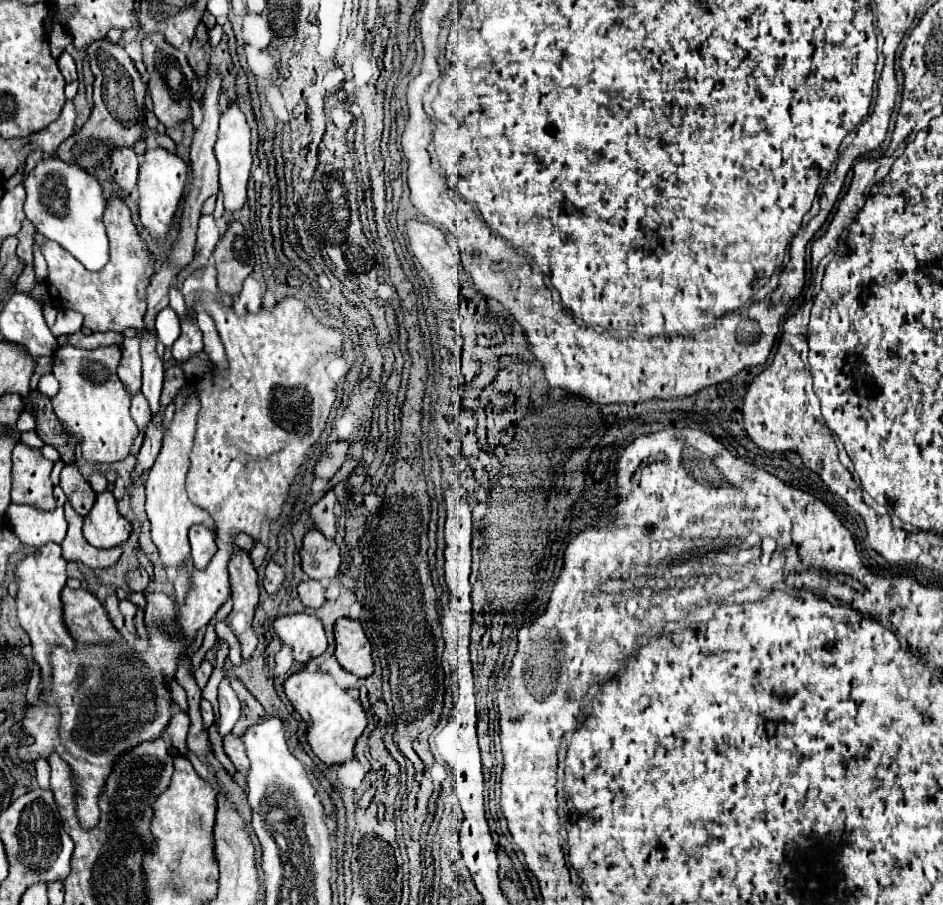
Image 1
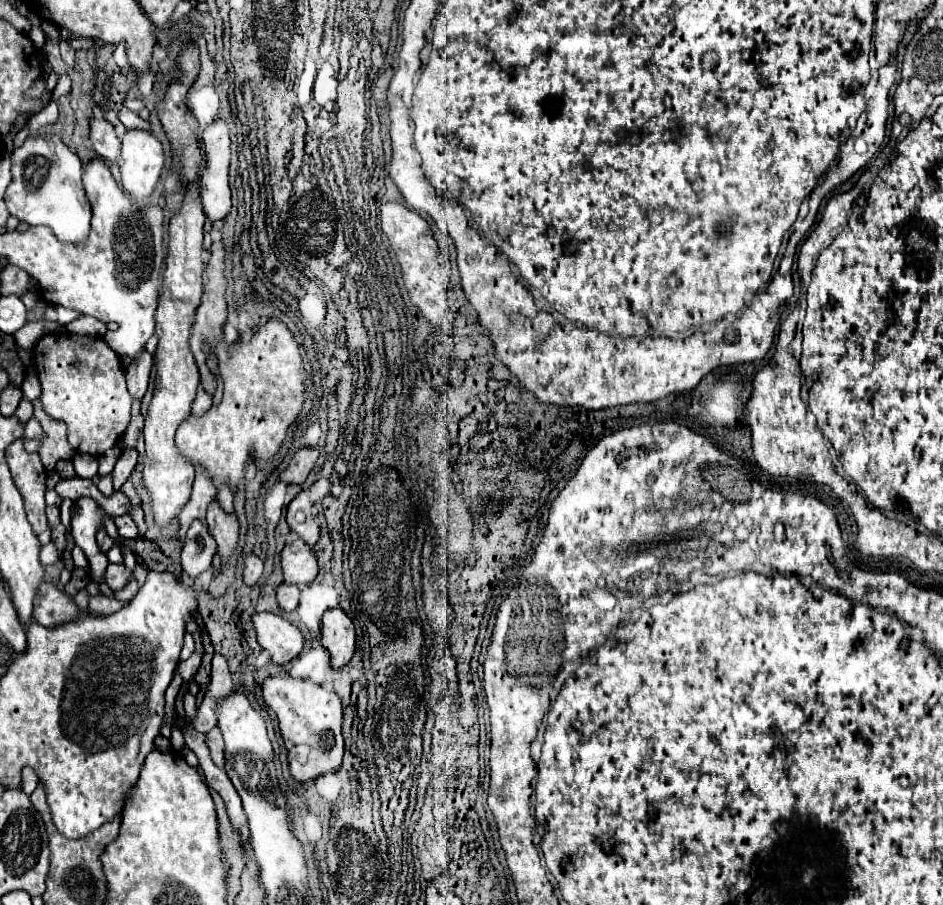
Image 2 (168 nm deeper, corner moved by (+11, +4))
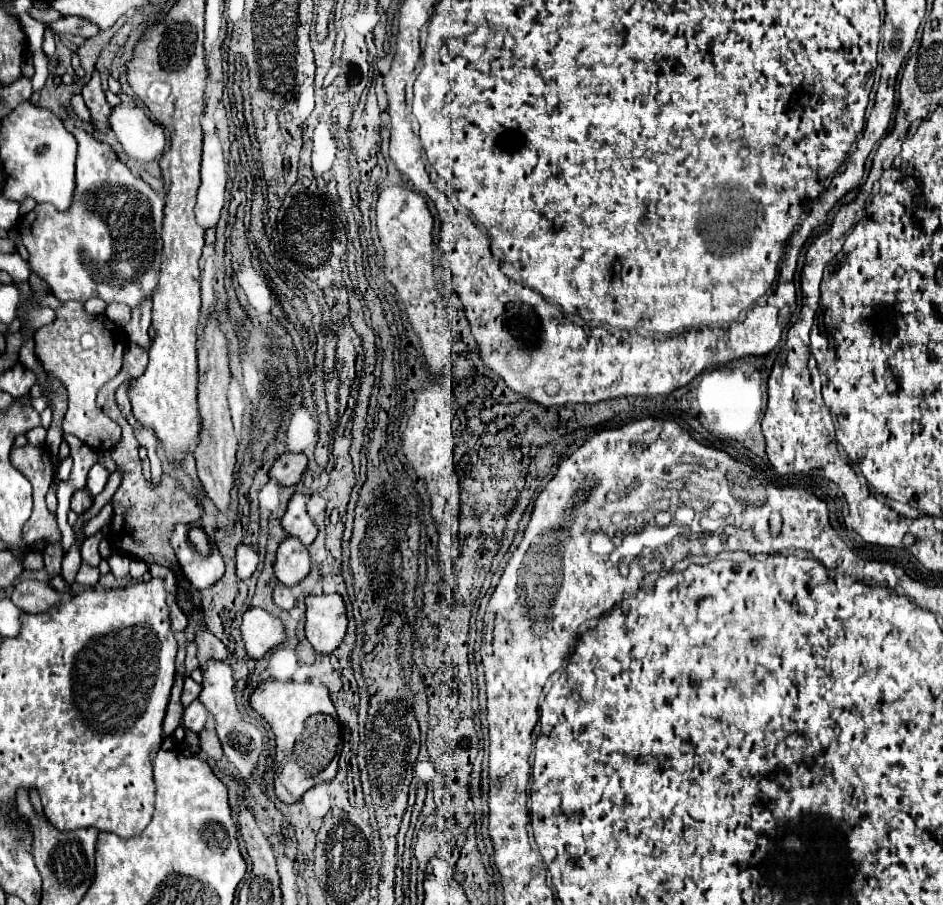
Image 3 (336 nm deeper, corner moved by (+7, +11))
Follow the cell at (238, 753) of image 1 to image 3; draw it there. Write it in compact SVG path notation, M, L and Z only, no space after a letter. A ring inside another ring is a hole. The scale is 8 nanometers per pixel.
M209 715L207 717L207 723L203 727L203 731L199 733L199 747L203 751L203 755L219 761L223 757L223 751L221 751L221 743L215 735L215 717Z

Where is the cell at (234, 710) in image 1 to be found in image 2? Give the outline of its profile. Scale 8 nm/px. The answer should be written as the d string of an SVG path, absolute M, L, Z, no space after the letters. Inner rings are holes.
M205 696L201 700L201 706L197 708L197 716L193 718L193 728L207 734L211 728L217 726L217 714L215 714L215 700L211 696Z

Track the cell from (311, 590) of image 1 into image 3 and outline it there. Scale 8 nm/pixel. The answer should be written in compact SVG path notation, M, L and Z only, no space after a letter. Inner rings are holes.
M277 583L275 591L273 591L273 601L275 601L275 605L277 605L277 607L281 607L281 609L289 611L289 609L295 605L295 593L293 593L293 589L291 589L291 587Z

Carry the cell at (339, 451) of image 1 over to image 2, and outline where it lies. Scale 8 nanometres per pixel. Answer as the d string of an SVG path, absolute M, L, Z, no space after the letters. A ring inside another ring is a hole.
M305 446L305 448L299 448L293 456L293 460L289 462L289 466L281 472L279 480L285 480L285 482L291 482L291 484L303 484L309 476L309 472L315 468L315 462L319 458L319 450L313 446Z

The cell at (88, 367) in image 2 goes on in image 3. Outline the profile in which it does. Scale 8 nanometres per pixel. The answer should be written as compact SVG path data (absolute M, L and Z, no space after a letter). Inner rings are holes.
M63 301L61 307L55 309L55 321L35 331L37 357L41 359L45 371L55 375L69 391L69 409L67 409L65 419L63 419L63 433L71 433L71 435L79 437L83 443L87 443L95 451L109 451L121 439L121 427L117 423L113 423L101 409L97 409L95 397L97 397L97 391L121 371L125 347L127 347L127 335L125 335L123 327L115 325L107 315L89 315L83 309L83 303L79 303L79 301ZM83 333L91 333L95 337L95 341L97 341L95 347L91 347L91 349L81 347L79 339Z

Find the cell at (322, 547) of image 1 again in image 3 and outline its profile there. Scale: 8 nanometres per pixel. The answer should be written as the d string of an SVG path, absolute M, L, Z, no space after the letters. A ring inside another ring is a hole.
M287 537L277 549L273 569L275 569L275 577L279 583L287 587L297 585L301 579L307 577L311 569L311 557L307 553L307 547L303 547L299 539Z

